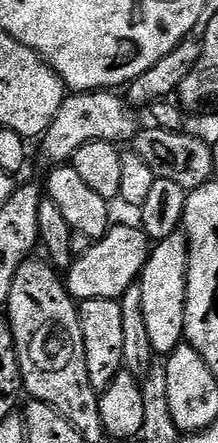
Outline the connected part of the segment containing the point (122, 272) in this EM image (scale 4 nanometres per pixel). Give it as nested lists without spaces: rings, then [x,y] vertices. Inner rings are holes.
[[[109,226],[101,239],[95,240],[86,253],[73,258],[72,268],[66,274],[66,286],[73,299],[83,301],[94,297],[119,299],[139,280],[148,260],[150,240],[139,226]]]

